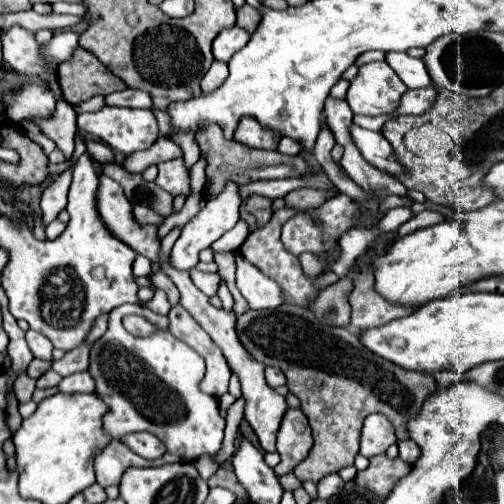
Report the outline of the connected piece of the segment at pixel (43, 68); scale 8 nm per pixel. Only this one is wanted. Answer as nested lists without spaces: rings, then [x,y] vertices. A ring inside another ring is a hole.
[[[11,26],[5,34],[1,34],[1,42],[3,42],[3,60],[9,62],[17,72],[29,76],[29,78],[39,78],[39,82],[43,82],[49,90],[53,90],[55,94],[55,100],[61,102],[61,88],[55,80],[55,72],[57,72],[57,64],[69,60],[73,56],[73,50],[77,48],[77,40],[79,36],[75,32],[69,32],[69,30],[63,30],[63,32],[55,32],[55,36],[45,44],[45,46],[39,46],[37,40],[35,40],[35,34],[21,28],[21,26]]]

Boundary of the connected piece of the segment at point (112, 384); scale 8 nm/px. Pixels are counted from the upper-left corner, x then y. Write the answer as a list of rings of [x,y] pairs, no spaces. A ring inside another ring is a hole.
[[[123,304],[119,308],[115,308],[109,314],[109,328],[107,332],[91,346],[91,364],[89,364],[89,372],[97,382],[97,394],[103,398],[103,402],[109,406],[109,414],[105,414],[103,418],[103,426],[105,430],[113,436],[111,444],[95,458],[95,472],[97,472],[97,484],[101,484],[103,488],[111,486],[111,484],[119,484],[123,472],[129,466],[163,466],[163,464],[173,464],[173,462],[193,462],[203,454],[215,454],[221,448],[223,442],[223,430],[225,430],[225,420],[219,416],[219,406],[217,400],[209,394],[203,394],[199,390],[199,382],[205,376],[205,360],[185,342],[173,338],[173,334],[169,334],[169,324],[167,324],[167,316],[159,316],[155,312],[151,312],[149,308],[141,308],[141,306],[133,306],[133,304]],[[129,314],[137,314],[143,316],[145,320],[149,320],[153,326],[157,326],[157,330],[149,336],[133,336],[125,330],[123,326],[123,318]],[[129,432],[151,432],[155,434],[163,444],[165,444],[165,454],[157,460],[145,460],[141,456],[137,456],[135,452],[131,452],[119,438],[129,434]]]

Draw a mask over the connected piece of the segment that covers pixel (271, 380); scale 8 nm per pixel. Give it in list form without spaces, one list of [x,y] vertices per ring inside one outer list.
[[[267,366],[267,368],[265,368],[265,376],[267,376],[267,384],[269,384],[271,388],[277,388],[277,386],[283,386],[283,384],[285,384],[285,374],[283,374],[281,370],[277,370],[277,368]]]

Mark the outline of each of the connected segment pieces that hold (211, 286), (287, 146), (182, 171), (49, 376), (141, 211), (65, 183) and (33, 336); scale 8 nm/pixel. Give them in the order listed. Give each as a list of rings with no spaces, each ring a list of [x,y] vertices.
[[[195,268],[189,270],[189,276],[191,276],[191,282],[205,294],[205,296],[215,296],[217,294],[217,288],[219,288],[219,274],[207,274],[207,272],[199,272]]]
[[[281,138],[277,150],[283,152],[283,154],[299,154],[301,152],[301,142],[297,142],[293,138]]]
[[[175,158],[175,160],[161,162],[155,184],[167,190],[171,196],[183,194],[187,198],[191,194],[191,176],[189,176],[189,170],[185,168],[185,160]]]
[[[47,370],[39,380],[37,380],[37,388],[51,388],[51,386],[57,386],[61,380],[61,376],[53,370]]]
[[[135,204],[133,206],[133,218],[137,218],[137,222],[143,224],[153,224],[153,226],[161,226],[165,218],[161,218],[161,214],[155,214],[155,210],[149,210],[149,206],[141,206]]]
[[[63,172],[61,176],[57,176],[45,190],[41,196],[41,210],[43,210],[43,226],[47,226],[49,222],[53,222],[57,218],[57,214],[61,210],[65,210],[67,206],[67,190],[71,184],[71,172]]]
[[[27,330],[27,344],[29,344],[29,350],[33,352],[35,358],[41,358],[41,360],[53,360],[51,358],[51,352],[53,352],[53,346],[51,342],[43,336],[43,334],[37,334],[33,330]]]

